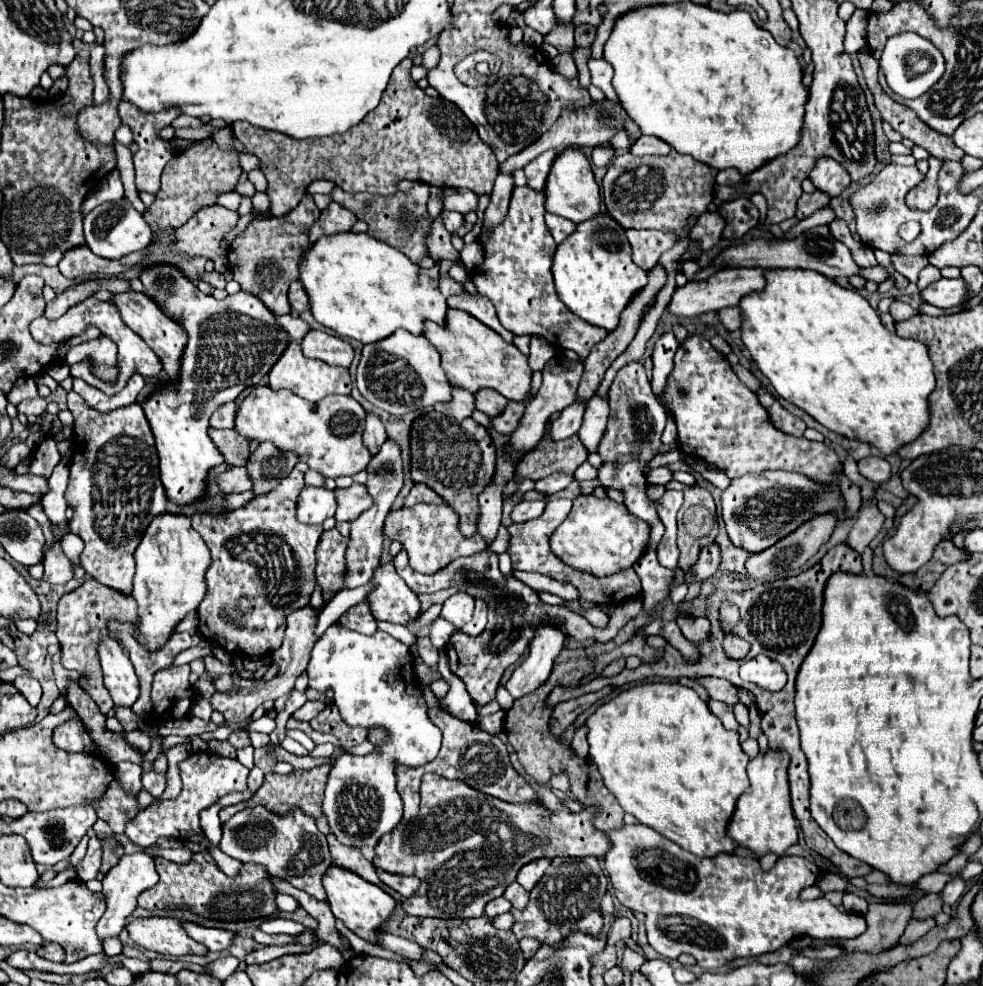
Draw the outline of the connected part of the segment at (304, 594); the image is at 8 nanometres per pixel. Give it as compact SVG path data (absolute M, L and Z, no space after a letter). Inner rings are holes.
M294 469L274 491L256 495L236 511L224 515L192 515L192 527L202 535L212 553L206 575L208 593L198 607L200 633L228 653L240 653L242 649L278 649L286 629L282 615L290 611L286 607L296 611L310 601L316 585L314 549L324 529L322 525L302 525L296 521L296 497L302 485L304 473ZM226 607L244 607L244 613L242 609L234 609L230 621L224 621L220 611Z

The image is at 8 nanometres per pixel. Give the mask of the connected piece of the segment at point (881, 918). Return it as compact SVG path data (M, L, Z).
M912 901L870 903L866 913L868 929L850 941L842 941L840 945L846 947L848 951L870 951L870 953L880 953L894 947L912 917L912 905L914 905Z

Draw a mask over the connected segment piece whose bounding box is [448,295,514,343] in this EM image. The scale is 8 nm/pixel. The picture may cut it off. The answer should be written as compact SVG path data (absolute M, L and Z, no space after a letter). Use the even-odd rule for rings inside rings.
M464 295L464 297L448 297L448 305L450 307L456 307L456 309L462 309L462 311L468 311L470 315L474 315L478 321L482 321L484 325L488 325L490 329L494 329L496 333L500 333L504 337L506 343L512 343L514 341L514 333L506 331L500 321L498 321L498 315L496 315L496 309L494 305L490 303L490 299L482 297L482 295Z

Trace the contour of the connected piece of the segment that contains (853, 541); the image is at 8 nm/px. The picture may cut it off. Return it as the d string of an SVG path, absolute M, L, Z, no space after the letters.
M864 505L858 519L856 519L856 523L854 523L854 527L852 527L852 531L850 531L850 535L848 535L848 539L846 539L846 543L854 551L862 553L870 545L870 541L878 535L878 531L882 529L884 519L886 517L878 511L878 507Z

